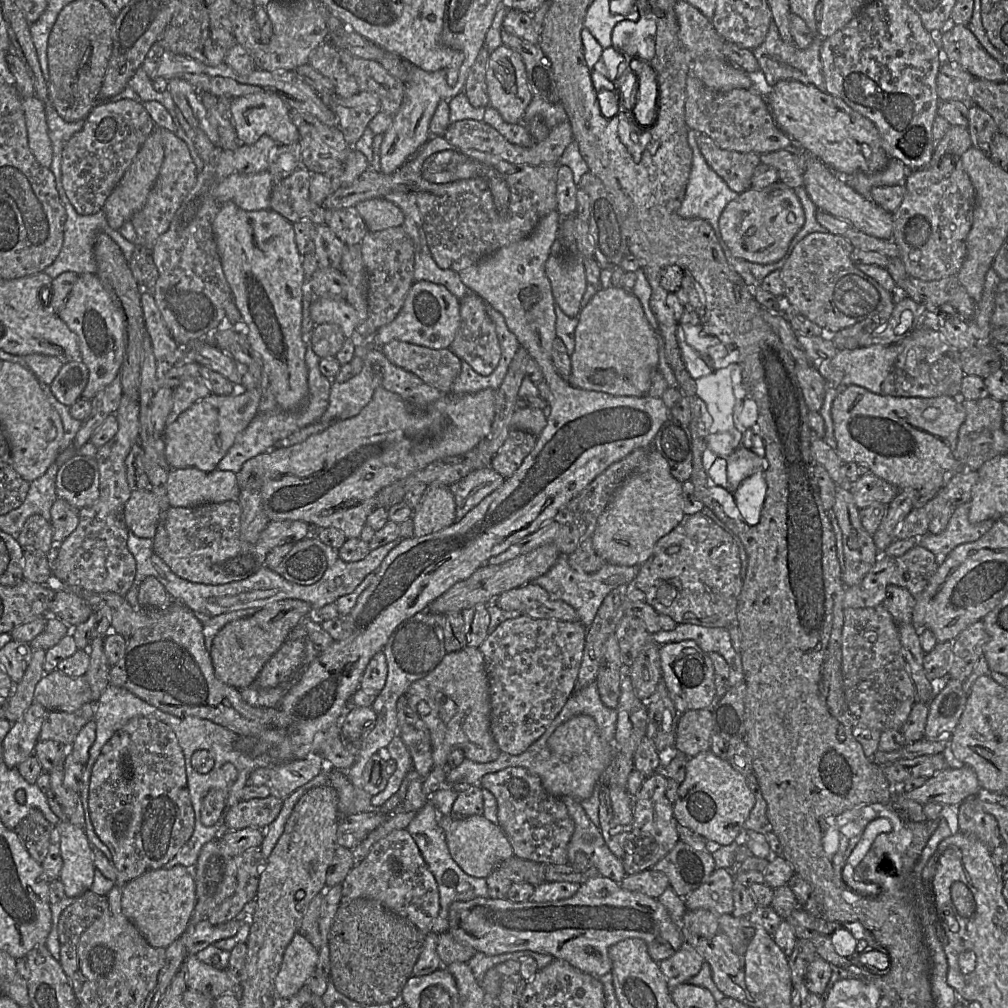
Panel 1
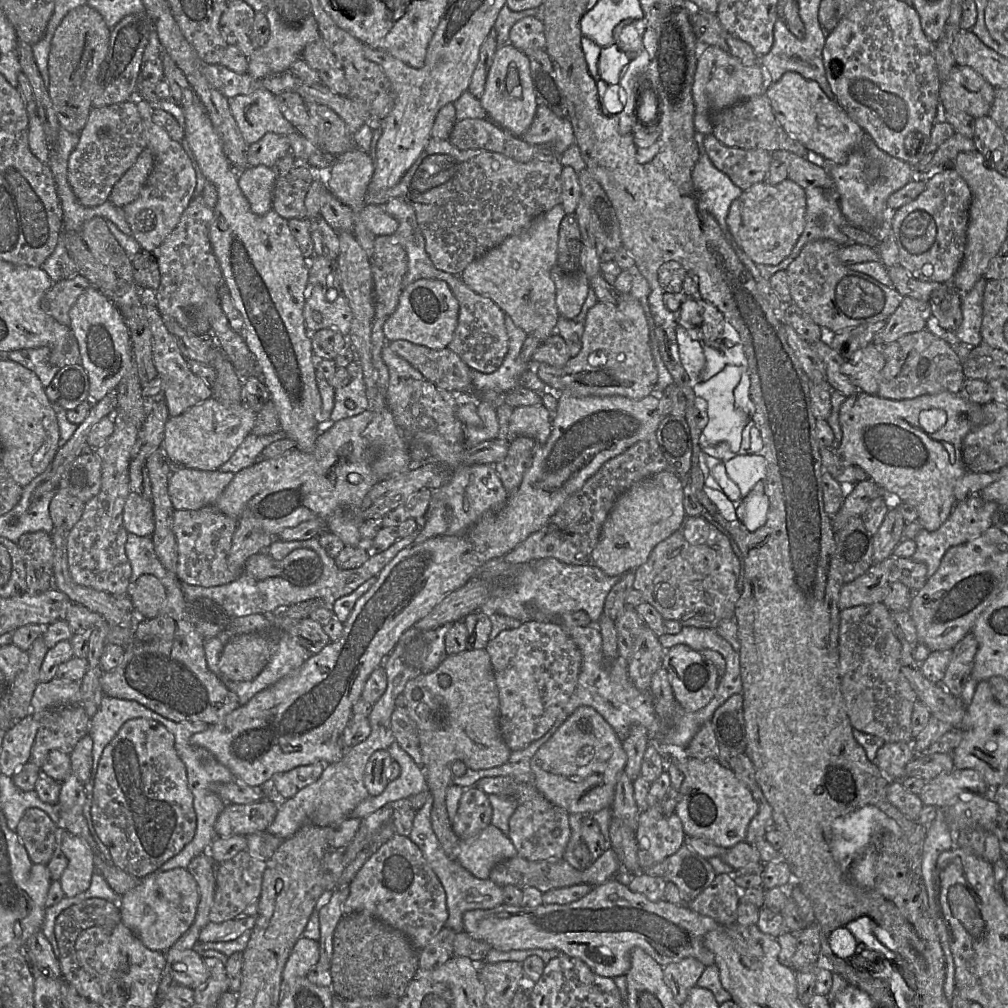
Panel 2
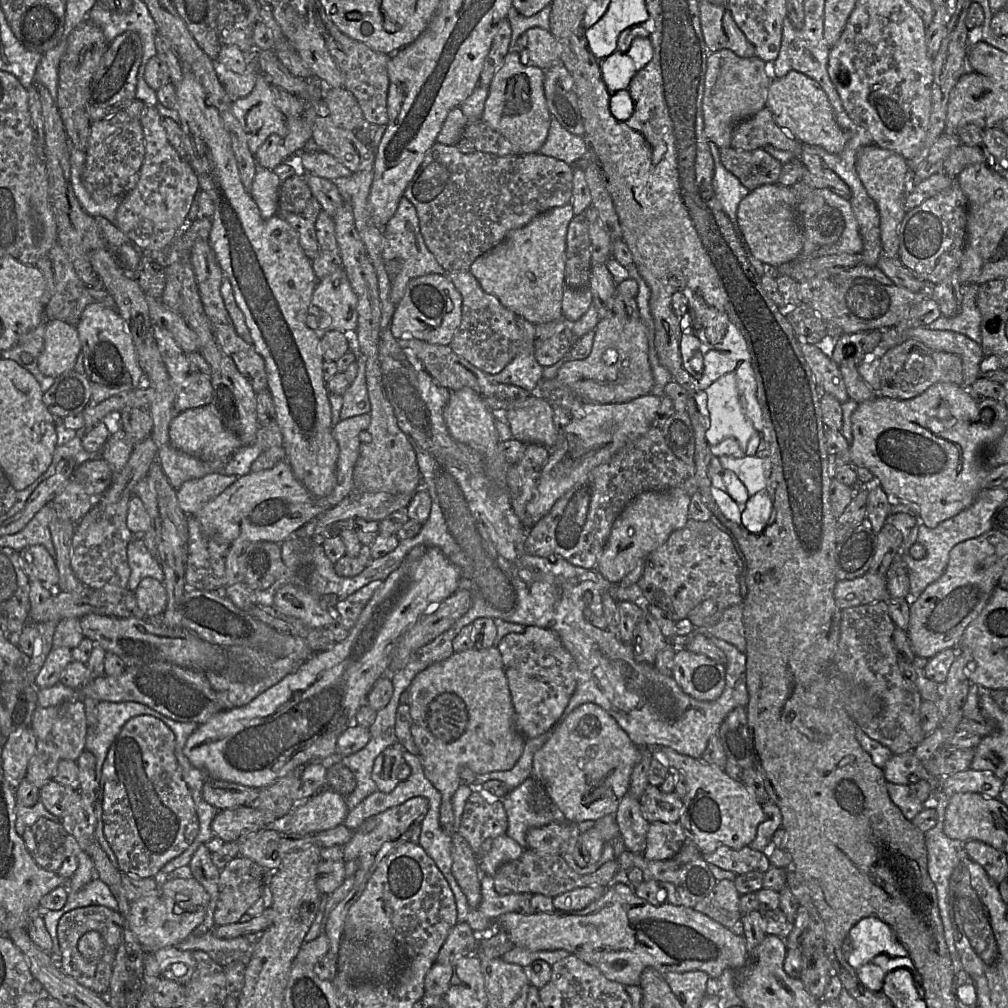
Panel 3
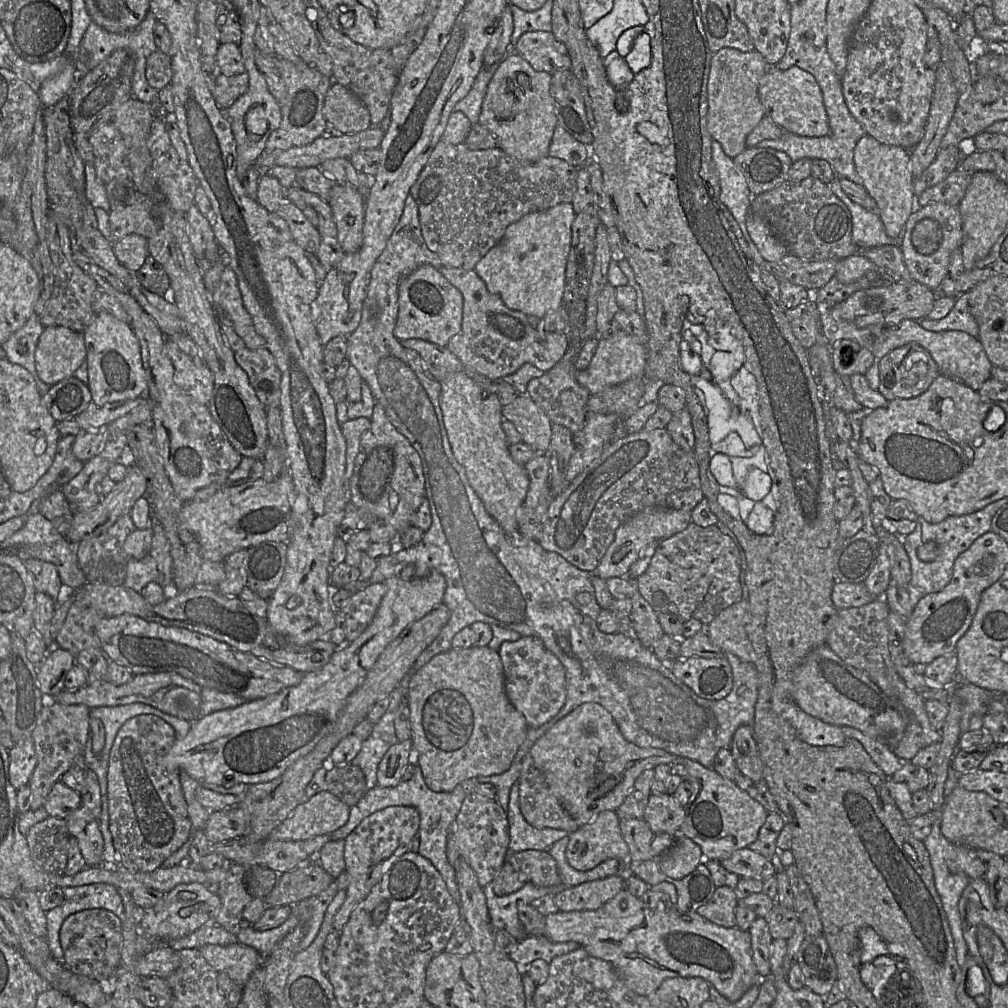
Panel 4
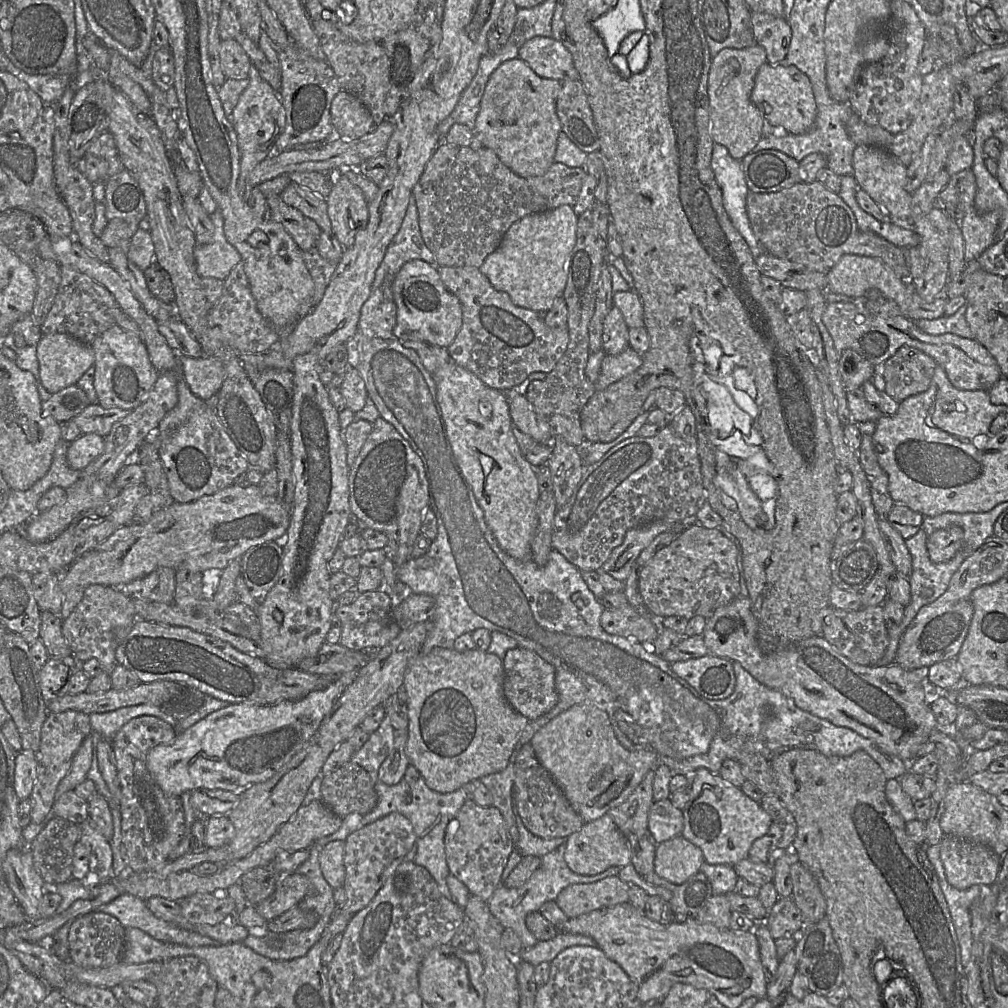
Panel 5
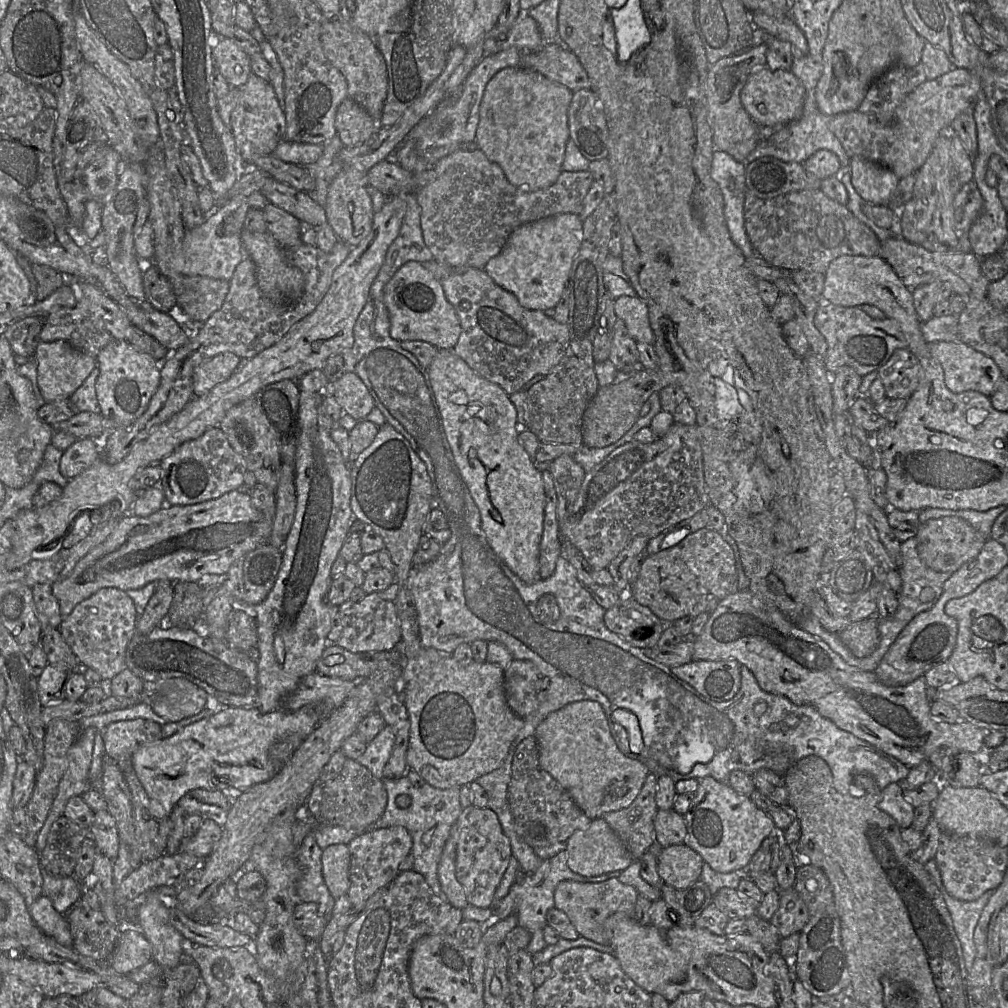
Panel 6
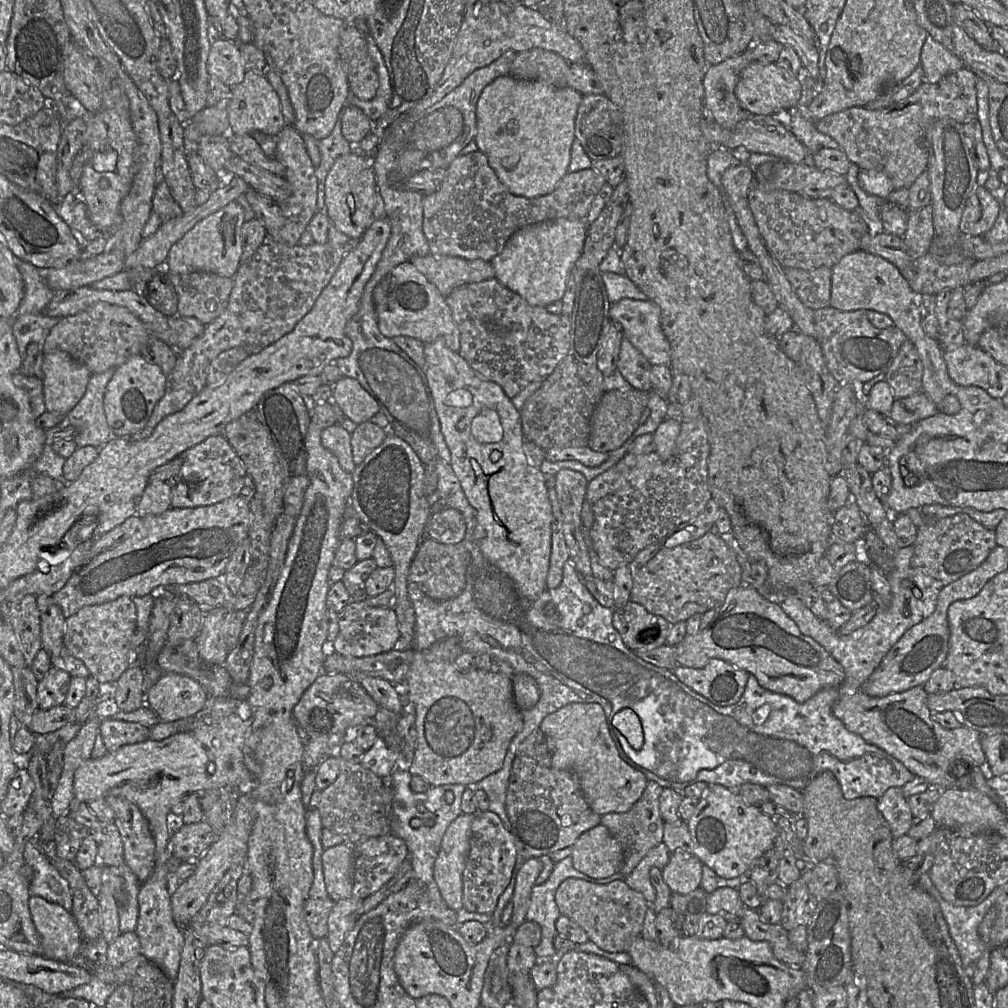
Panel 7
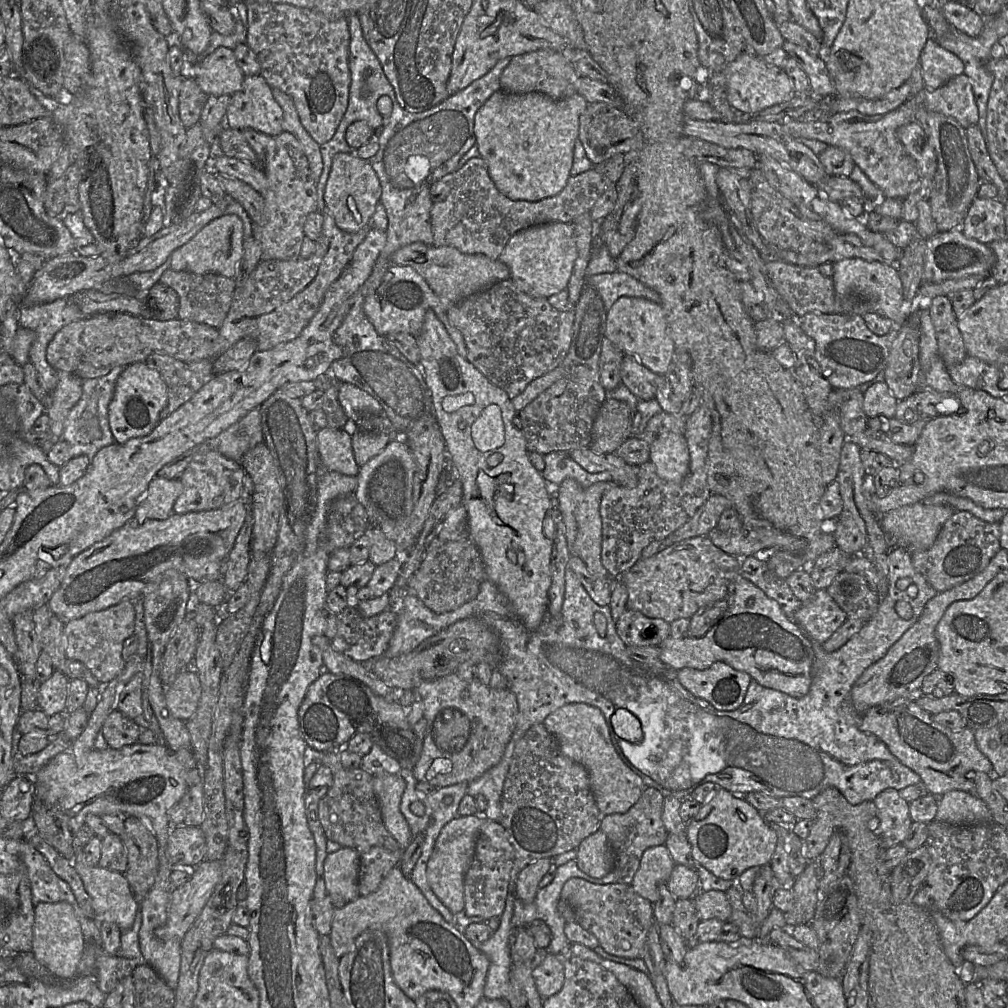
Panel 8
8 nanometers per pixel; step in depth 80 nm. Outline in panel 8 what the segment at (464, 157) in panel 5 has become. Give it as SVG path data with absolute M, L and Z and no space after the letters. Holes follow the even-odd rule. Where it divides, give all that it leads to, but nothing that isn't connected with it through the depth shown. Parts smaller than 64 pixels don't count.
M482 157L469 159L455 172L454 186L443 201L433 204L430 212L430 222L435 246L451 246L465 254L483 254L492 260L497 260L513 235L529 227L552 222L568 223L578 216L590 212L598 198L610 187L615 186L608 178L595 168L570 176L565 187L555 196L530 202L511 200L503 195L491 179L488 166Z

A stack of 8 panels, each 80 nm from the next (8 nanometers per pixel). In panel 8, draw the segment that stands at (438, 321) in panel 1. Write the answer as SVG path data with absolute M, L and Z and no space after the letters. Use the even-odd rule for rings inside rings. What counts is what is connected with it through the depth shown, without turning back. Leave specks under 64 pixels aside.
M392 264L383 275L379 286L365 297L363 303L365 315L378 333L384 336L398 332L417 335L421 331L428 309L435 312L455 343L458 353L466 358L467 348L463 334L450 323L447 315L448 308L442 304L426 280L413 267Z

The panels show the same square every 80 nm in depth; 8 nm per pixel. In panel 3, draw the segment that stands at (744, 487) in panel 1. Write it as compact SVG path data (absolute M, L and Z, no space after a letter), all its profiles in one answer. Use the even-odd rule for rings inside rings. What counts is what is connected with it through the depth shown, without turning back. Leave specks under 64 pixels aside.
M763 489L743 502L737 502L742 524L750 533L760 533L772 516L772 503L767 490Z

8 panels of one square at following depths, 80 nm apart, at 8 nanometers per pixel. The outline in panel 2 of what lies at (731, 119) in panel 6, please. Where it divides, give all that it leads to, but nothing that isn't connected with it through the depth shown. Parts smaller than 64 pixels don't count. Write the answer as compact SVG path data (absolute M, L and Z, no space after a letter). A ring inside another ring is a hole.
M715 46L702 47L697 61L694 76L692 96L695 106L694 127L698 134L712 134L710 116L712 113L730 107L753 96L764 94L766 91L762 65L759 61L746 66L737 58Z

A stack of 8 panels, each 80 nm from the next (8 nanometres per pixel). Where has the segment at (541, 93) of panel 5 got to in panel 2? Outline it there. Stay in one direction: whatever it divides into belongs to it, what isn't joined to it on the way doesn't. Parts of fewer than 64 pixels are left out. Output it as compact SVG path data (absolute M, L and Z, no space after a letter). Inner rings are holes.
M510 43L497 49L487 76L485 92L480 101L494 124L522 138L533 122L538 106L530 75L529 60L524 52Z

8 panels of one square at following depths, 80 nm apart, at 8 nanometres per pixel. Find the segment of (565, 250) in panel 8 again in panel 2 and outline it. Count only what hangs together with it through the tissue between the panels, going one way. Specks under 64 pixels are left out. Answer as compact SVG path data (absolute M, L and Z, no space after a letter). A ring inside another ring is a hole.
M560 204L554 206L536 217L525 229L509 236L501 244L471 262L459 275L470 289L493 300L517 327L525 331L528 336L534 336L541 342L556 331L560 316L556 305L556 288L550 271L557 265L559 227L565 215Z

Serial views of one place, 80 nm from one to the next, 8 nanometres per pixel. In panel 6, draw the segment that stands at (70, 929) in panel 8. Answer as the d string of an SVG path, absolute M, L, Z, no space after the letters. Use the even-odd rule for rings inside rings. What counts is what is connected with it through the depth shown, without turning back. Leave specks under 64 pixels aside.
M38 897L29 907L31 917L37 927L59 943L72 947L72 936L65 914L59 913L50 898Z

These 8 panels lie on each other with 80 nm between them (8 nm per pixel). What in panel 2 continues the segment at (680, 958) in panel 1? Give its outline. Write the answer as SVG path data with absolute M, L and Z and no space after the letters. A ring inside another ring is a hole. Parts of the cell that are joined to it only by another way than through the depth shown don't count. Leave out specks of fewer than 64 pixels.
M693 957L684 958L663 967L664 981L679 1005L685 1002L689 990L697 986L697 981L705 967Z

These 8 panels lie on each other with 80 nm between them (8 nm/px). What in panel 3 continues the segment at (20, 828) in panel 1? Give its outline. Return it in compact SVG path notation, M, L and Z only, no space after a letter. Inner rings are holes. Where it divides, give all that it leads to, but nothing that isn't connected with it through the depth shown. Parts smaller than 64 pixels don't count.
M41 817L26 827L21 837L37 865L47 871L56 872L64 860L67 834L59 820Z

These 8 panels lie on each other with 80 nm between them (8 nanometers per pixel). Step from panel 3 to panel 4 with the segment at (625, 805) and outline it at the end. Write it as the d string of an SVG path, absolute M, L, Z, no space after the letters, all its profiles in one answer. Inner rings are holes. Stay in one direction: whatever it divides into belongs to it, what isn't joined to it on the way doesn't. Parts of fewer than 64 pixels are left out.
M620 819L620 830L629 848L631 860L646 861L653 859L651 841L654 836L648 823L642 819Z

